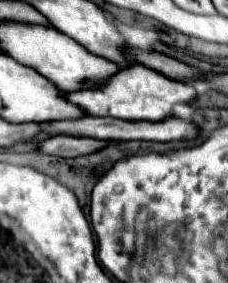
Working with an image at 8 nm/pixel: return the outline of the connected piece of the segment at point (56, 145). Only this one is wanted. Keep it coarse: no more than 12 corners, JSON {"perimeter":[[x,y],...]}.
{"perimeter":[[56,135],[40,149],[56,157],[80,157],[110,145],[92,137]]}

